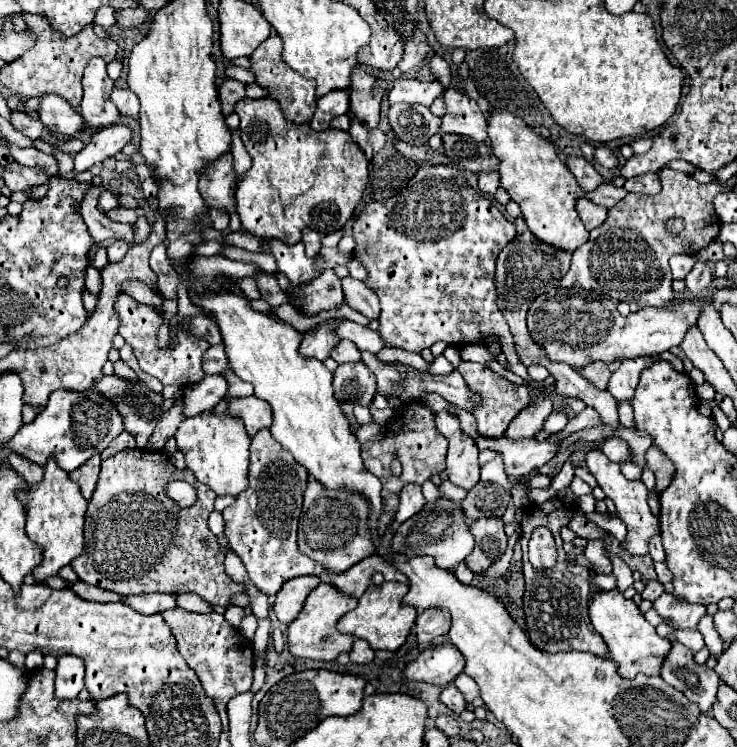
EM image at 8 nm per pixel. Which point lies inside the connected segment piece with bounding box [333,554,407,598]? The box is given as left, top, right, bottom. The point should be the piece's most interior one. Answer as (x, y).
(356, 580)

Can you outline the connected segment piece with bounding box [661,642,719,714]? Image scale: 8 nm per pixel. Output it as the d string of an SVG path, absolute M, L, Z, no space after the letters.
M671 642L673 650L663 666L661 678L679 688L691 702L699 706L703 714L711 714L711 706L717 698L719 676L707 666L699 666L693 660L693 652L679 642Z

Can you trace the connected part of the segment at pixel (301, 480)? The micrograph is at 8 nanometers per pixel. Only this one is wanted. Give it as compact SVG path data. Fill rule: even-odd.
M269 428L259 430L251 440L251 466L249 466L249 488L241 492L235 498L235 504L229 506L223 512L225 518L225 538L229 540L229 546L241 556L245 570L249 574L249 580L261 588L265 594L277 594L281 584L295 576L305 574L321 574L323 568L315 564L315 560L303 556L297 550L297 522L301 514L303 504L303 492L307 490L307 472L303 466L299 466L291 454L283 452L281 444L275 442Z

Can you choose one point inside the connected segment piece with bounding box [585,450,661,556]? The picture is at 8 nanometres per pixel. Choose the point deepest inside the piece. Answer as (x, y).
(630, 496)

